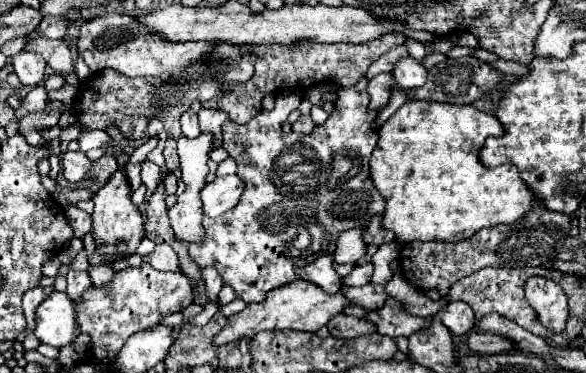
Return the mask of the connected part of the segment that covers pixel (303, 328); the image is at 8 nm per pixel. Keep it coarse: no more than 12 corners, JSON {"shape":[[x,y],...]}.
{"shape":[[296,280],[232,314],[222,346],[260,330],[316,332],[350,302]]}

